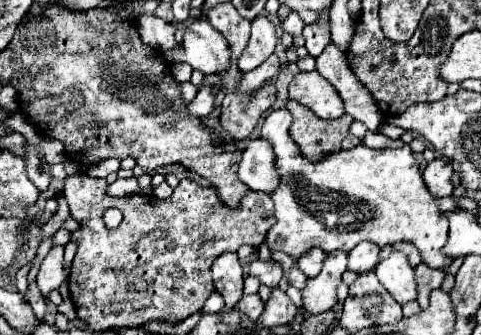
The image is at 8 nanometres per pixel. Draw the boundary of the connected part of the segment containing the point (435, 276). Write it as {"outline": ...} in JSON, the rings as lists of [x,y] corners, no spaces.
{"outline":[[[419,264],[415,268],[415,276],[417,276],[417,284],[419,284],[419,306],[421,310],[425,310],[429,306],[429,294],[437,288],[441,288],[445,272],[443,270],[433,270],[427,264]]]}

